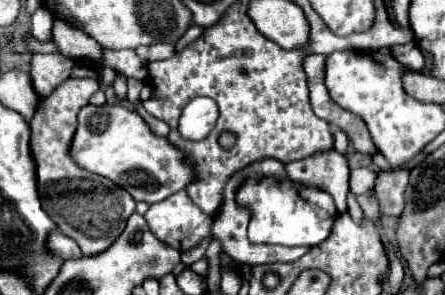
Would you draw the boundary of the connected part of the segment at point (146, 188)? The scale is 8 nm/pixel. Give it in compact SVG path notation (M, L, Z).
M121 105L83 107L71 155L83 169L111 179L121 189L131 193L135 201L149 205L185 189L197 177L187 165L187 155L181 149L171 145L167 137L155 135L139 113Z

